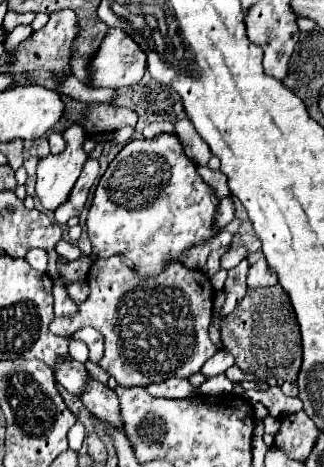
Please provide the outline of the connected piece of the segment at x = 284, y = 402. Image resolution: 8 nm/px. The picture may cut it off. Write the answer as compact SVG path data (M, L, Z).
M271 386L267 390L257 390L257 388L247 390L245 392L245 398L251 404L255 404L255 402L267 404L269 406L269 414L275 416L275 418L281 418L281 416L291 414L291 412L299 412L303 408L303 404L301 404L299 398L285 396L279 386Z

